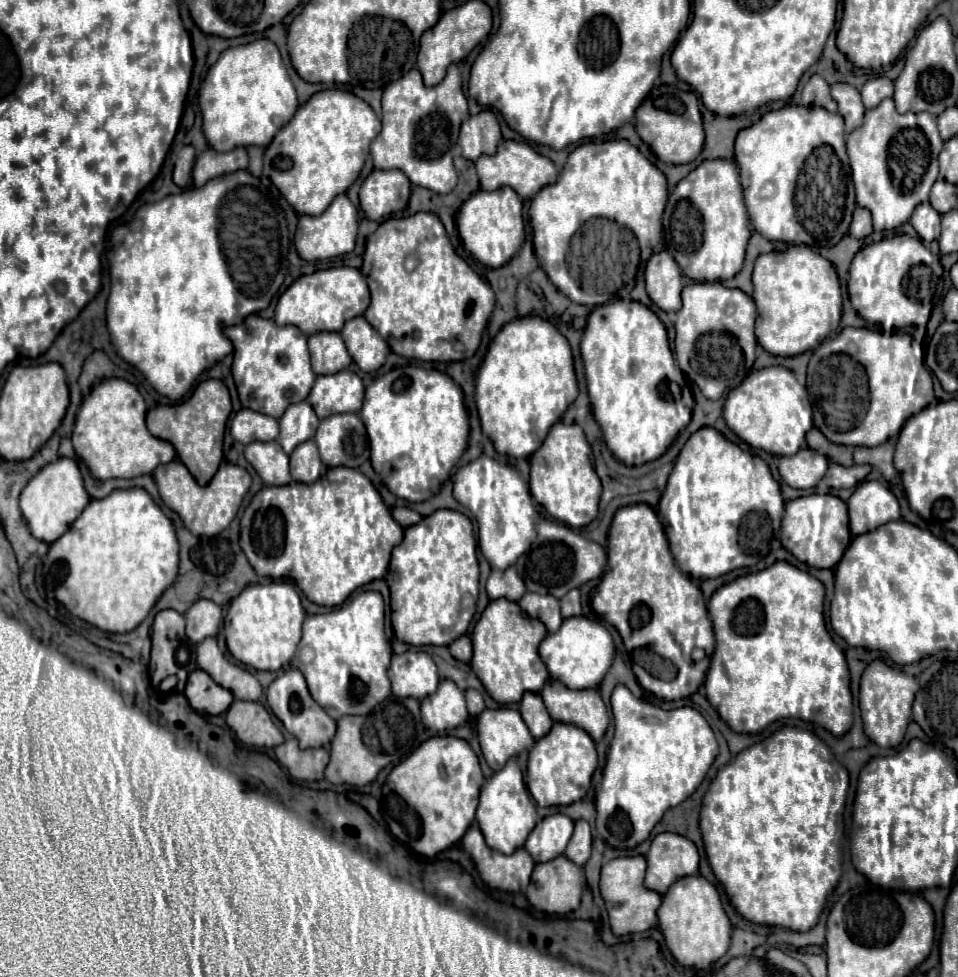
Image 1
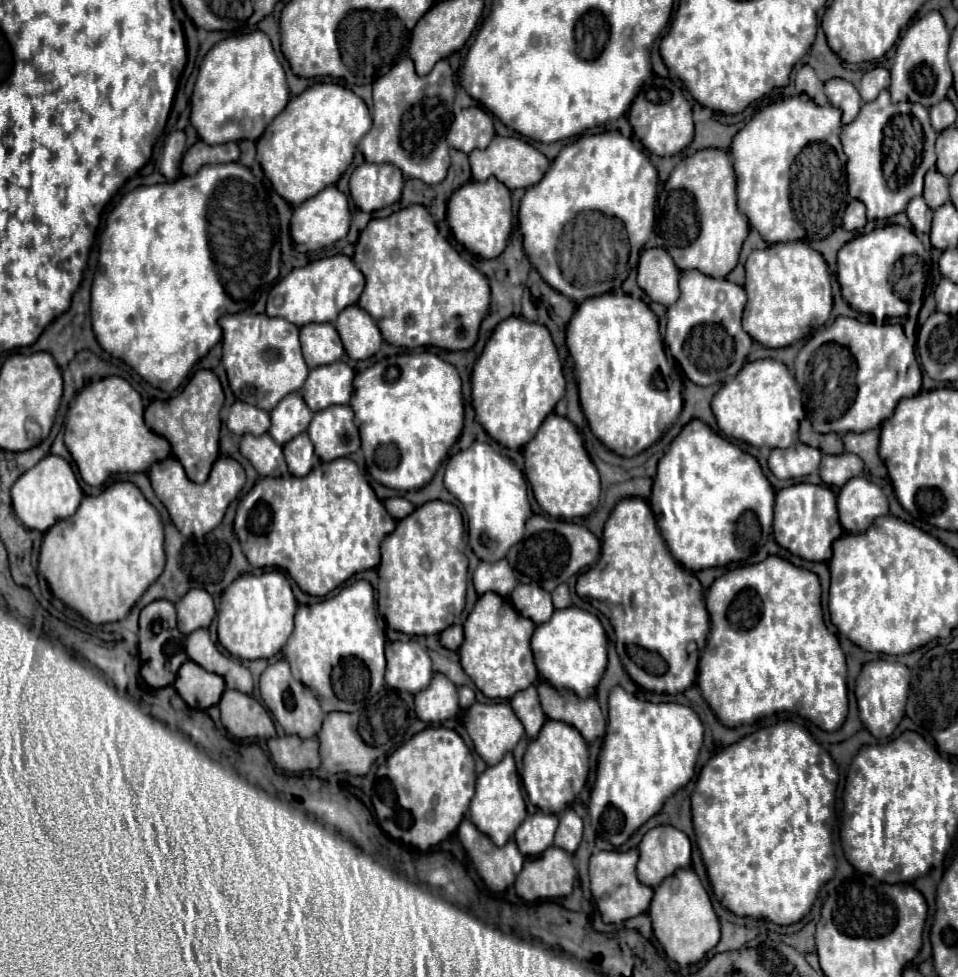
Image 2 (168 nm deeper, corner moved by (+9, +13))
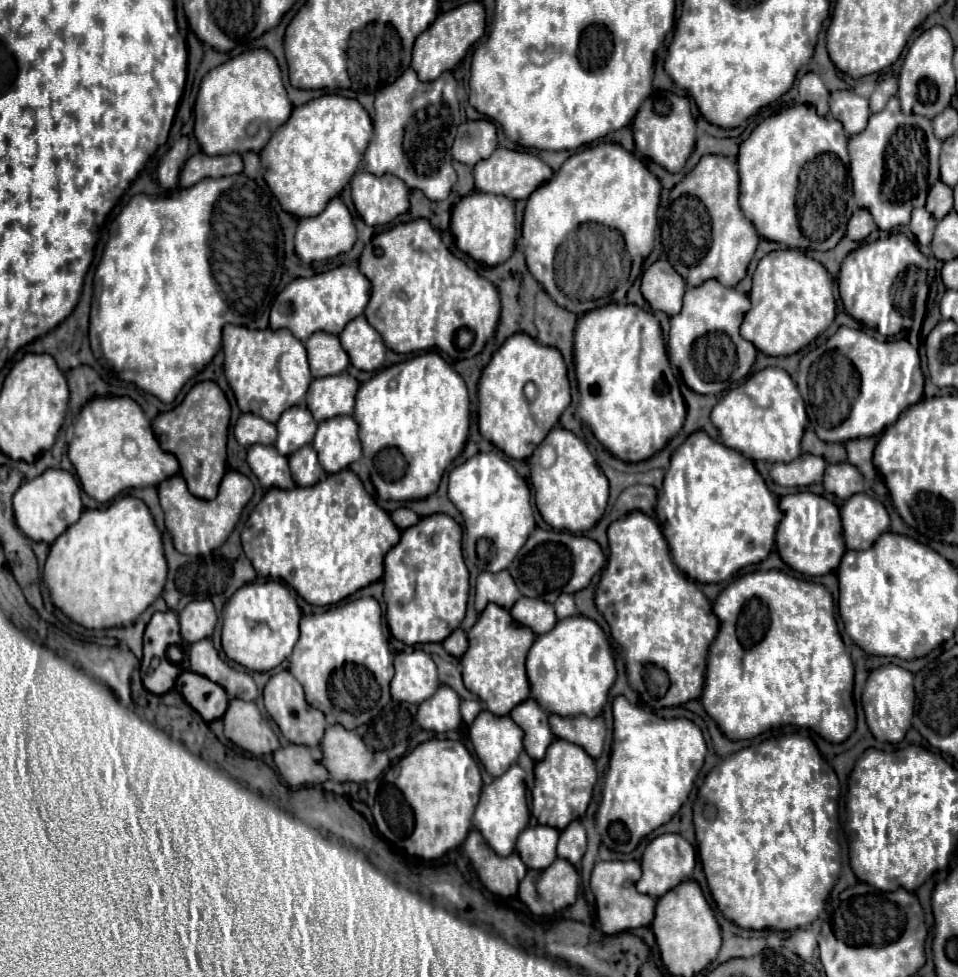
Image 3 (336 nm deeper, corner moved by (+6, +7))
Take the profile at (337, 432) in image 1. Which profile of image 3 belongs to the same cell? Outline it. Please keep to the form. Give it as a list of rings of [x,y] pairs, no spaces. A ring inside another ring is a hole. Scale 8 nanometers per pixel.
[[[338,415],[318,423],[312,445],[326,473],[338,473],[362,457],[358,423],[350,415]]]

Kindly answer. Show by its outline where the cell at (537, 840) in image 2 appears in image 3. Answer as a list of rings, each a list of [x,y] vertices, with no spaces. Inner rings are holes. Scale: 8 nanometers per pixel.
[[[548,825],[526,827],[516,841],[516,853],[530,869],[546,869],[556,859],[558,829]]]

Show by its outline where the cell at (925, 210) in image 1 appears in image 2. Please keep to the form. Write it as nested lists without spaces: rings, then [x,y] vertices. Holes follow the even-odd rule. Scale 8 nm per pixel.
[[[923,197],[911,199],[909,205],[907,205],[907,209],[905,209],[905,213],[907,213],[907,217],[909,217],[909,221],[913,223],[913,227],[915,227],[917,233],[929,233],[933,213],[931,213],[931,209],[927,207],[927,203],[923,201]]]

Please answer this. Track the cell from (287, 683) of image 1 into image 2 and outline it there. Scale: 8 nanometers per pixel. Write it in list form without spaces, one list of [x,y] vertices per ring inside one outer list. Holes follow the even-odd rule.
[[[285,659],[269,665],[263,671],[261,681],[259,681],[259,691],[261,691],[263,703],[273,713],[273,717],[277,719],[277,723],[283,727],[283,731],[287,735],[297,735],[301,739],[307,739],[307,737],[315,737],[319,733],[325,713],[321,711],[321,705],[315,699],[315,695],[309,689],[305,689],[303,683],[299,683],[291,677],[291,671],[289,671],[289,665]]]

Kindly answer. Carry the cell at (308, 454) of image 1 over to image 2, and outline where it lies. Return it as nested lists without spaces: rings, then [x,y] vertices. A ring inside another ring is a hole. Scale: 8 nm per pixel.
[[[301,433],[299,437],[291,439],[287,445],[283,445],[283,453],[287,457],[287,465],[291,475],[305,477],[313,469],[313,445],[307,433]]]

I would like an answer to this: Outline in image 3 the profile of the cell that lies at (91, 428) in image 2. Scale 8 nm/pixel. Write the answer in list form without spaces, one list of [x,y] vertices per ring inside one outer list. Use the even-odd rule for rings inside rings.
[[[96,397],[96,399],[88,401],[84,405],[84,409],[80,411],[78,419],[76,419],[74,439],[70,441],[68,457],[70,457],[72,465],[76,467],[76,473],[78,473],[78,479],[82,483],[84,491],[90,497],[94,497],[96,501],[100,501],[100,503],[110,501],[112,497],[116,497],[120,491],[124,491],[128,487],[136,489],[136,487],[158,485],[162,479],[168,479],[170,475],[176,475],[180,471],[178,459],[174,459],[172,453],[166,453],[166,451],[160,449],[158,441],[154,439],[150,421],[146,419],[142,407],[130,397]],[[128,441],[132,441],[136,445],[136,449],[138,449],[134,457],[128,457],[124,453],[124,443],[128,443]]]

